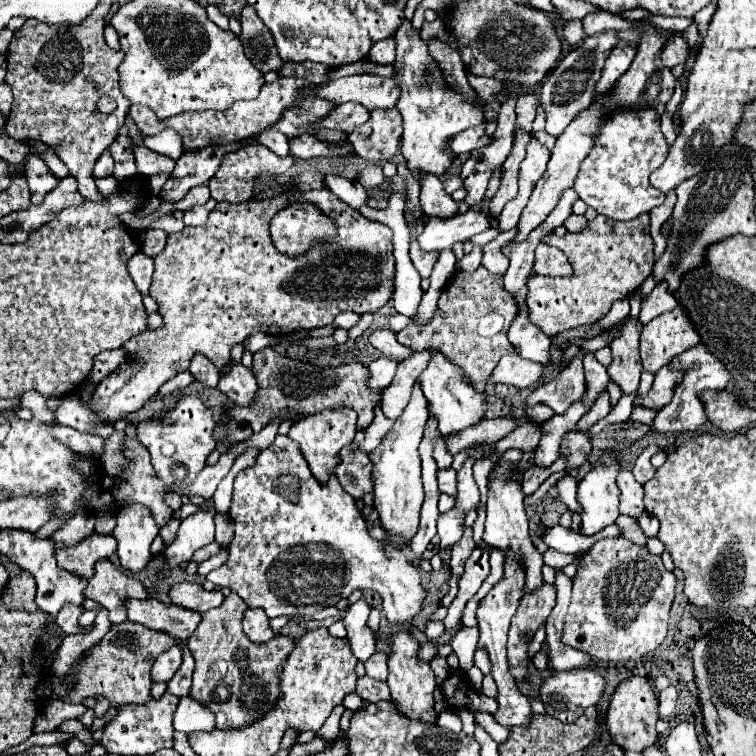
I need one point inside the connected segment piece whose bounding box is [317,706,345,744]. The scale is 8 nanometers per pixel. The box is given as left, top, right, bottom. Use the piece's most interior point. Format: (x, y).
(329, 730)

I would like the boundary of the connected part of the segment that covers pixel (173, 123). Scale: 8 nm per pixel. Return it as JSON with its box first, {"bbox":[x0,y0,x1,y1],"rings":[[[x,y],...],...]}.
{"bbox":[129,78,303,148],"rings":[[[279,78],[271,84],[263,84],[261,94],[255,100],[239,100],[223,112],[213,112],[213,110],[185,112],[185,114],[173,116],[171,120],[157,120],[151,108],[133,104],[129,116],[133,118],[133,122],[143,134],[159,134],[163,128],[173,128],[181,134],[183,148],[205,148],[209,144],[229,144],[229,142],[245,140],[253,136],[255,132],[269,128],[271,124],[275,124],[275,120],[279,120],[279,116],[283,116],[283,108],[287,108],[287,104],[295,104],[295,96],[299,96],[299,88],[303,88],[303,80]]]}

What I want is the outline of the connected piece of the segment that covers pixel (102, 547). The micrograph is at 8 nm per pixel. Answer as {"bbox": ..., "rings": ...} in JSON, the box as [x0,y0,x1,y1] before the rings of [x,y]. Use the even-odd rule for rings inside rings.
{"bbox":[55,534,117,580],"rings":[[[93,534],[89,538],[85,538],[81,544],[71,546],[71,548],[59,548],[55,552],[57,564],[61,568],[65,568],[67,572],[89,580],[93,576],[93,568],[99,560],[111,558],[117,550],[115,538],[113,536],[101,536],[101,534]]]}

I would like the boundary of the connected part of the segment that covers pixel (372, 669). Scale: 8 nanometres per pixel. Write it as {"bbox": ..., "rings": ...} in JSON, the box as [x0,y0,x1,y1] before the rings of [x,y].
{"bbox":[365,652,387,680],"rings":[[[375,652],[367,662],[365,662],[365,670],[369,678],[375,680],[387,680],[387,654],[385,652]]]}

